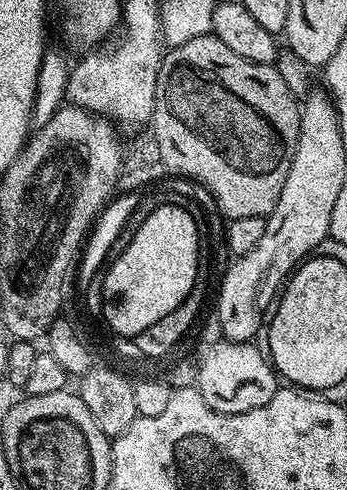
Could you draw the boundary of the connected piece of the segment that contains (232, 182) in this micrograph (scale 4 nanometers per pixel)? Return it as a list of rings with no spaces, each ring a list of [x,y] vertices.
[[[215,36],[196,37],[182,45],[172,46],[162,56],[157,86],[155,87],[155,107],[151,118],[151,126],[153,125],[152,144],[159,146],[160,154],[165,157],[168,166],[175,170],[176,176],[196,181],[214,197],[217,210],[222,218],[229,221],[251,219],[252,217],[266,218],[275,207],[275,203],[279,203],[279,191],[283,191],[287,171],[291,171],[291,159],[295,155],[295,147],[299,139],[300,118],[301,110],[298,98],[293,97],[291,91],[287,91],[287,83],[283,83],[283,75],[279,75],[276,64],[260,65],[251,59],[243,59],[243,55],[235,55],[235,51],[231,51],[231,47],[226,47]]]

